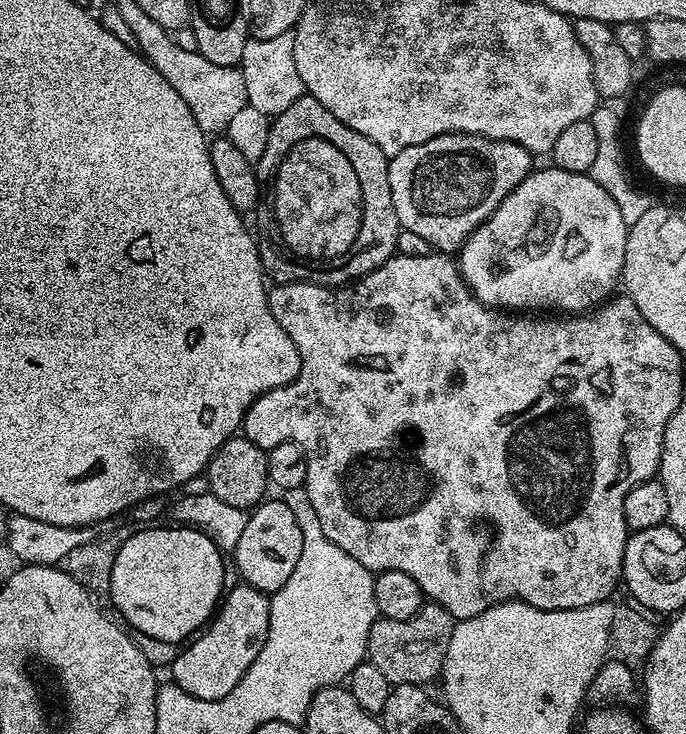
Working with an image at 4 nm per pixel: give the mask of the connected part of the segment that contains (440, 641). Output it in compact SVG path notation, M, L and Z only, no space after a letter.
M435 602L425 603L414 614L414 618L405 620L377 619L376 625L368 635L367 659L393 686L397 684L418 684L428 686L432 679L444 671L446 650L450 647L450 634L454 634L456 620L446 609Z

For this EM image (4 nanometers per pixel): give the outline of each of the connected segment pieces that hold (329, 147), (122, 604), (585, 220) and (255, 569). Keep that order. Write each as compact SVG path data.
M302 95L288 110L283 110L271 121L266 150L263 151L259 163L255 165L256 178L260 181L260 202L255 213L256 224L260 227L258 232L258 247L260 250L260 263L269 277L273 276L276 284L327 284L329 286L343 286L367 272L373 272L378 266L382 266L396 252L396 243L400 233L400 219L396 217L394 202L390 194L390 178L388 177L389 157L384 155L370 138L358 134L358 130L350 130L322 102L318 102L313 96Z
M156 526L145 527L143 529L145 532L133 531L132 537L122 546L122 550L118 550L118 558L114 558L114 574L110 574L110 590L112 591L110 603L142 635L149 636L152 640L165 640L168 644L174 643L175 640L187 641L211 621L221 603L222 593L226 588L226 583L224 584L225 557L220 549L214 546L214 542L206 538L206 534L197 532L195 528L154 527Z
M547 166L539 172L533 171L525 180L505 198L494 210L489 220L484 221L480 227L469 234L468 241L458 252L458 267L468 283L468 288L483 304L497 310L536 310L532 308L557 308L560 314L583 314L605 303L613 295L612 287L617 287L624 270L626 258L626 238L628 237L629 224L622 218L614 198L598 186L588 174L574 174L555 166Z
M283 498L265 499L251 509L246 530L238 542L234 559L240 571L239 579L265 594L278 591L286 586L286 578L294 574L294 566L298 566L298 558L302 554L302 529L298 526L298 518L286 506Z

